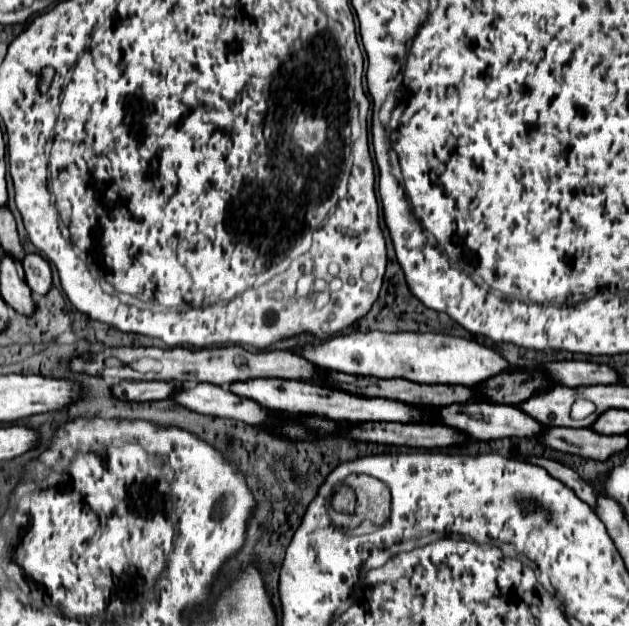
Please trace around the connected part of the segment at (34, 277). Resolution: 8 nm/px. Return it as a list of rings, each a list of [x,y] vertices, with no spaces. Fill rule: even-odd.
[[[34,253],[34,255],[26,255],[22,265],[26,273],[26,283],[30,285],[32,293],[36,297],[44,297],[52,287],[52,271],[50,271],[48,261]]]

